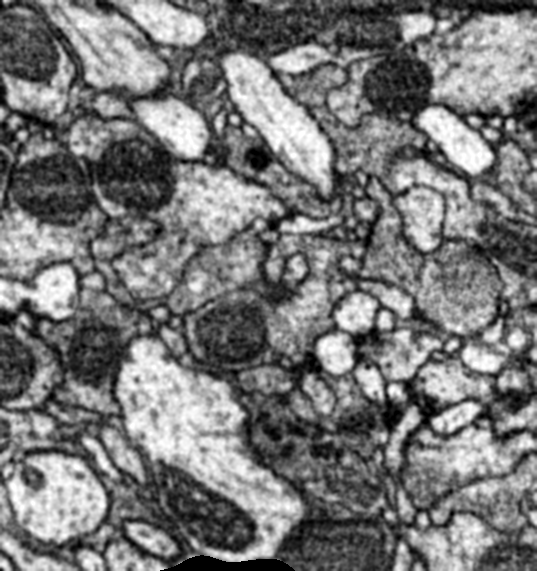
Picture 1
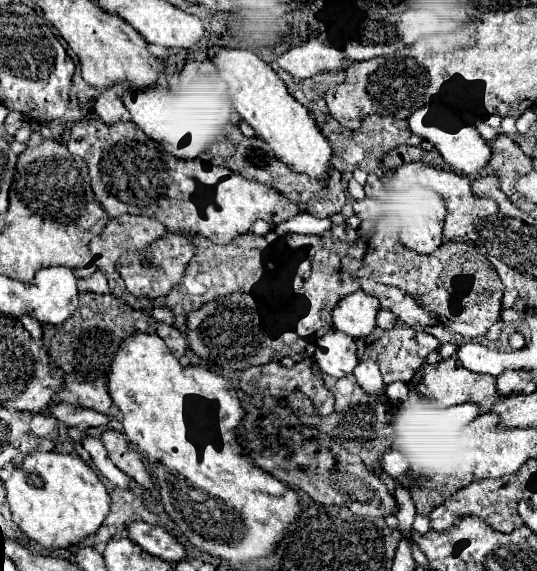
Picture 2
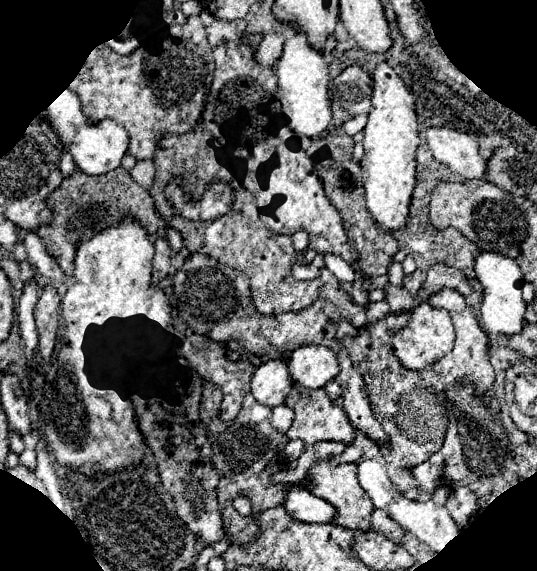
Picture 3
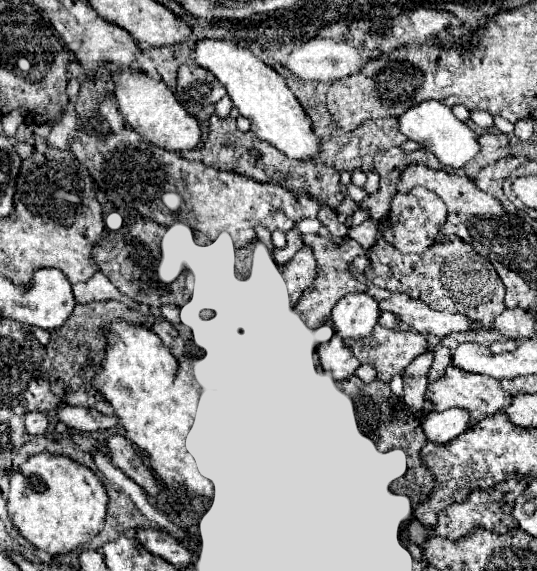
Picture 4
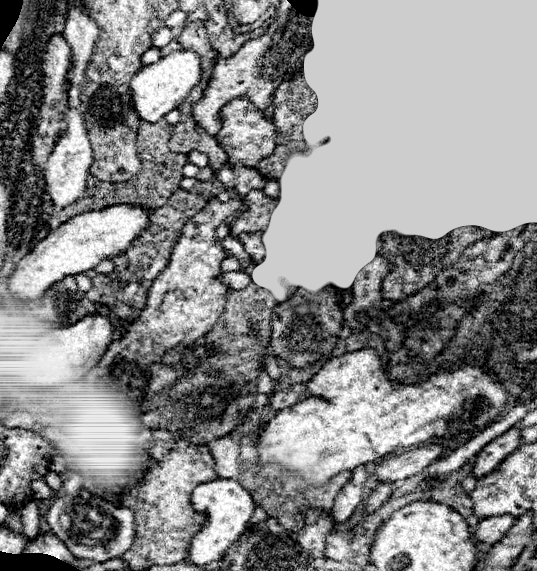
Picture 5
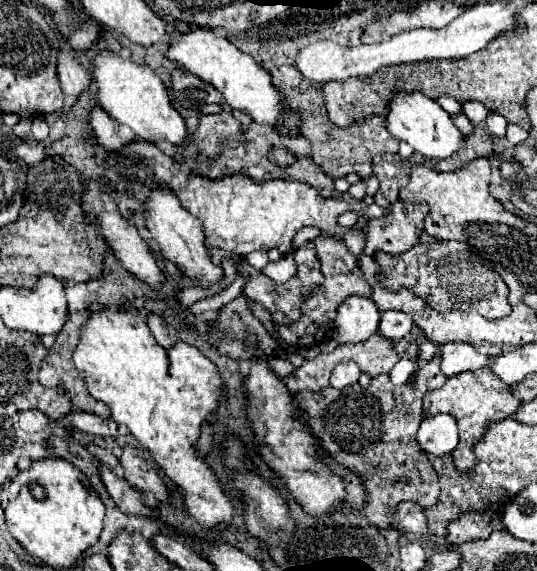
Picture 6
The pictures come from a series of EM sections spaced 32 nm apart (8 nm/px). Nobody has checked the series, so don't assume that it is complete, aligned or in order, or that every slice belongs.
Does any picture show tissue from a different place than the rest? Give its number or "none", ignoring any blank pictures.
none

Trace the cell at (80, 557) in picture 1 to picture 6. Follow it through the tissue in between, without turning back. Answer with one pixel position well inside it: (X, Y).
(97, 569)

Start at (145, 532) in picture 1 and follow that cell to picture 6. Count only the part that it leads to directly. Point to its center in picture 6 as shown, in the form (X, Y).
(178, 553)

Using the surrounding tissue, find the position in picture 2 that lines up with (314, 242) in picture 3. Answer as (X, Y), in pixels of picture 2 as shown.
(273, 223)

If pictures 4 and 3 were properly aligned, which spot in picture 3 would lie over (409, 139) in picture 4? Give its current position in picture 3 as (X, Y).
(471, 272)

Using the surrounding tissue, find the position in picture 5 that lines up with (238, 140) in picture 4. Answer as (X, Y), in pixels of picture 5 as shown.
(120, 276)

